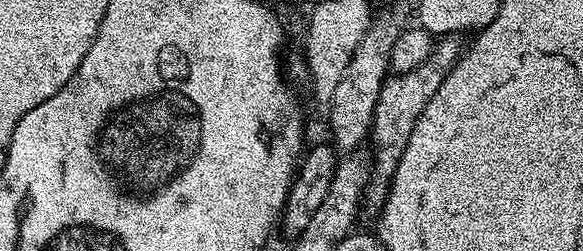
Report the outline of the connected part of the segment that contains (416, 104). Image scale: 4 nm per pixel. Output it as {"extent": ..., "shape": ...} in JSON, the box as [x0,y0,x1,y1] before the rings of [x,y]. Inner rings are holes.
{"extent":[363,38,463,213],"shape":[[[442,38],[431,53],[431,57],[405,75],[390,74],[379,89],[379,99],[375,101],[375,115],[373,117],[373,130],[371,132],[371,158],[373,172],[369,175],[369,184],[365,187],[363,207],[366,212],[379,213],[385,207],[389,196],[389,184],[393,181],[393,174],[403,157],[403,153],[413,141],[415,121],[427,109],[427,101],[435,97],[435,89],[447,77],[447,73],[455,66],[463,53],[463,45],[458,38]]]}

